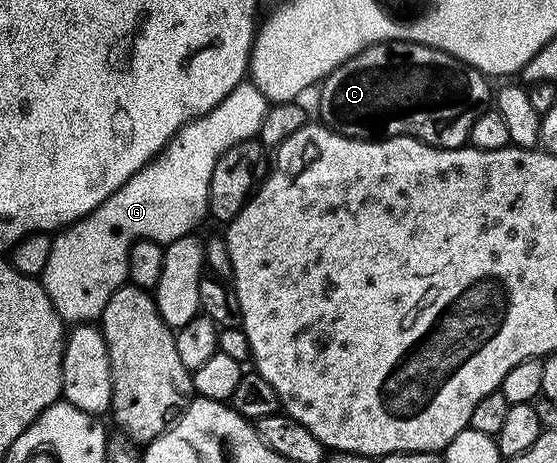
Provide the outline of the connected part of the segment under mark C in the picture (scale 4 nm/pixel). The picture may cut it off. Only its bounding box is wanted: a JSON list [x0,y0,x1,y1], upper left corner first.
[319,40,494,148]

